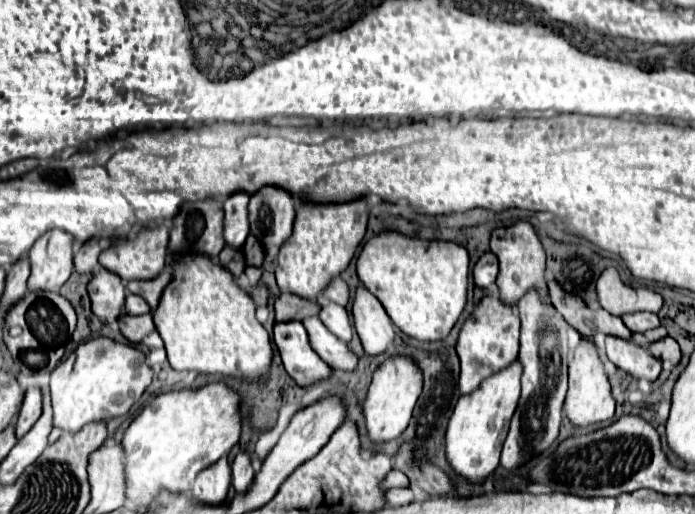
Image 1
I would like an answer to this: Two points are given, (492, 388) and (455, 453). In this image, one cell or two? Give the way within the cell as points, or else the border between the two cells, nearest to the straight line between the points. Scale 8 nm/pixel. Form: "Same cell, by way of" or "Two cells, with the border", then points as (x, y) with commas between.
Same cell, by way of (472, 433)

